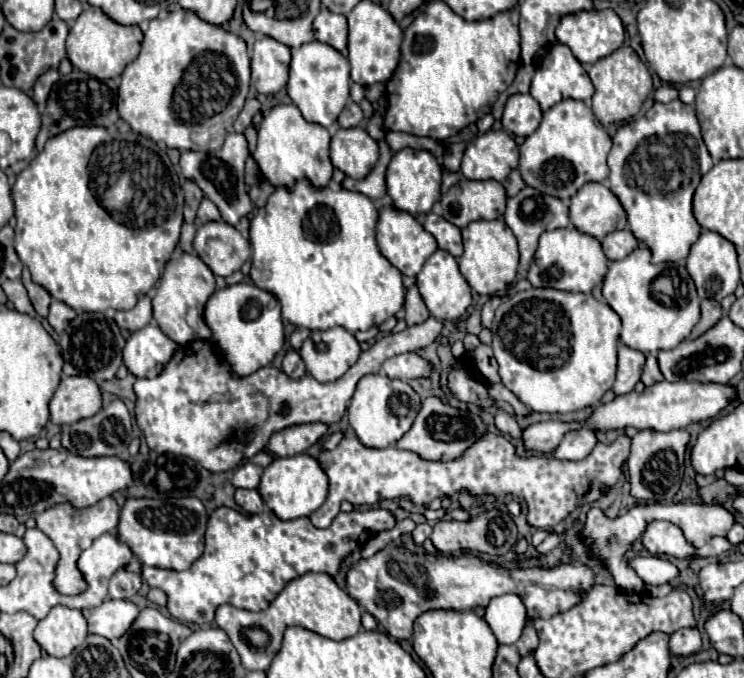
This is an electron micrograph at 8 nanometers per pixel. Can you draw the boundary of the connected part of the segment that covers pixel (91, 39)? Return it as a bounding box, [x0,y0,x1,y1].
[66,6,142,80]

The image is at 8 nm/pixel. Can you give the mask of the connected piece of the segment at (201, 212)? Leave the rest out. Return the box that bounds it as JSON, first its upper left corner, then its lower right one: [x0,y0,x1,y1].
[198,198,220,222]

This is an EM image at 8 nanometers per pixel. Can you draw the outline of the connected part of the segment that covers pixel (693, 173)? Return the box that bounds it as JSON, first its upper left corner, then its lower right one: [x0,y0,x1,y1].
[608,100,712,262]

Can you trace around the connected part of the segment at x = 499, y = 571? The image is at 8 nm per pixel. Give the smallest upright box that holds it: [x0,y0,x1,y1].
[346,548,594,640]

